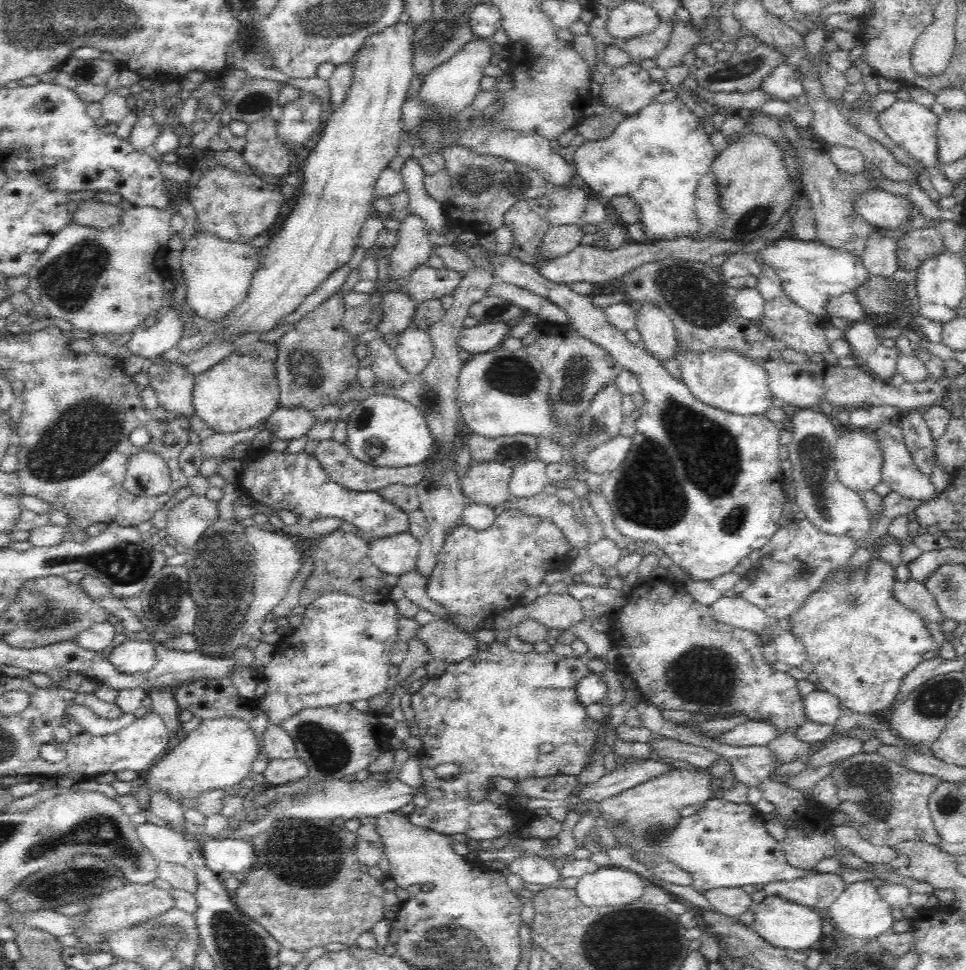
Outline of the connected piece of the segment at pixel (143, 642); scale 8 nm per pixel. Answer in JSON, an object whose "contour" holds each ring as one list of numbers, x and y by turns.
{"contour":[[128,639,114,646,108,660,120,672,138,674,149,671,156,662,154,644,146,639]]}

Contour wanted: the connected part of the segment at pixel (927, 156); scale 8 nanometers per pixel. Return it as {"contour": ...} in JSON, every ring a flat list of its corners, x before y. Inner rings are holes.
{"contour":[[905,95,896,104,877,114,877,121,882,130,894,144,902,147,923,167,937,168,937,122,938,117,928,107,907,98]]}

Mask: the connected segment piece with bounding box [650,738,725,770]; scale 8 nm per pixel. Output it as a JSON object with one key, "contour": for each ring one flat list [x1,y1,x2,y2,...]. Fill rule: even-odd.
{"contour":[[664,738,650,744,650,749,664,758,672,758,676,761,686,762,696,768,710,769,712,766,725,760,718,752,713,752,702,746,685,744,672,739]]}

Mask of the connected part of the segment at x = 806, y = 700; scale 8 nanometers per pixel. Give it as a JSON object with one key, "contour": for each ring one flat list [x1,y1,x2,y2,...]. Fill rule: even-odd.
{"contour":[[826,689,813,690,803,698,804,712,808,720,834,726,842,712,838,697]]}

